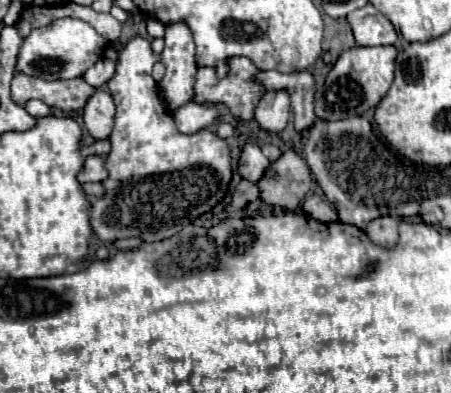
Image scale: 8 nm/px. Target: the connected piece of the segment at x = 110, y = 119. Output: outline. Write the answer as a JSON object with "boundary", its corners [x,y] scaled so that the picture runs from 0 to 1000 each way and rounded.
{"boundary":[[[208,229],[184,275],[184,308],[208,356],[239,351],[253,321],[253,254],[231,229]]]}

